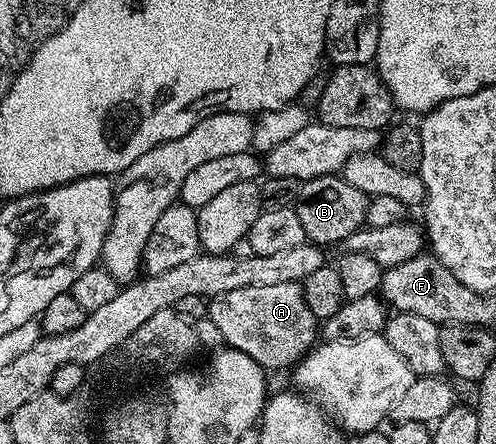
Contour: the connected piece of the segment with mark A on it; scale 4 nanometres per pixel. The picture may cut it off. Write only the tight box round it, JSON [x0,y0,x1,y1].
[208,282,320,370]

